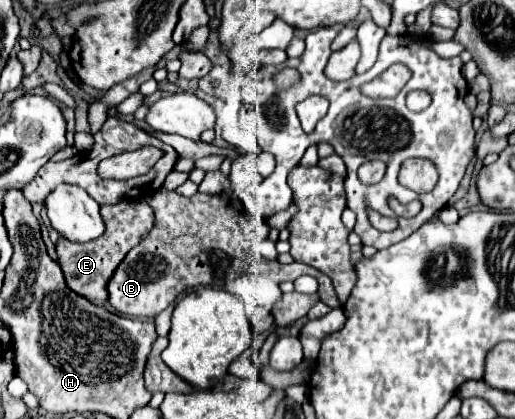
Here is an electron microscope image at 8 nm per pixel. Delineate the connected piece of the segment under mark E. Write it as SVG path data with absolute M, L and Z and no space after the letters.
M131 199L121 201L117 205L105 205L101 207L101 213L107 213L107 229L103 237L97 237L89 243L67 241L65 237L59 237L57 241L57 261L63 269L67 287L77 295L87 297L95 305L103 305L107 301L107 281L111 281L115 269L119 267L127 251L133 249L139 241L143 241L155 225L153 209L147 205L145 199Z

